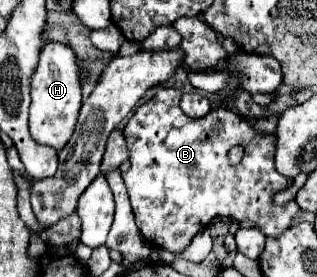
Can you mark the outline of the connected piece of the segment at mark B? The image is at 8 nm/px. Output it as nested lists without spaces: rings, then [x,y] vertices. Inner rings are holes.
[[[162,87],[154,99],[140,105],[132,119],[124,127],[124,135],[130,149],[130,171],[124,173],[124,183],[130,195],[130,203],[134,209],[136,225],[142,237],[168,251],[182,251],[192,237],[204,229],[214,217],[230,217],[234,221],[250,221],[268,237],[278,237],[292,227],[294,217],[300,213],[296,199],[290,201],[286,207],[274,205],[274,195],[292,187],[294,181],[288,181],[282,173],[276,171],[274,155],[276,155],[276,135],[260,133],[248,119],[240,117],[238,113],[220,107],[212,109],[206,117],[192,119],[180,109],[182,93],[178,89]],[[234,145],[244,147],[244,159],[238,165],[228,163],[228,151]]]

